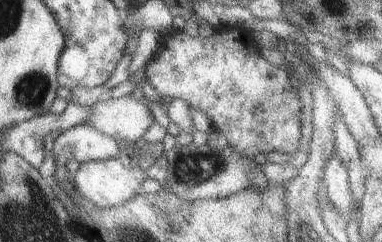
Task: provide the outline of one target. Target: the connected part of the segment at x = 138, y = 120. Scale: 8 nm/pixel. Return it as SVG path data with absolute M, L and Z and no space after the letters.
M129 94L107 100L98 100L89 107L89 114L83 121L84 124L101 131L111 138L124 141L126 149L141 140L143 133L154 123L153 115L142 100L135 100Z

